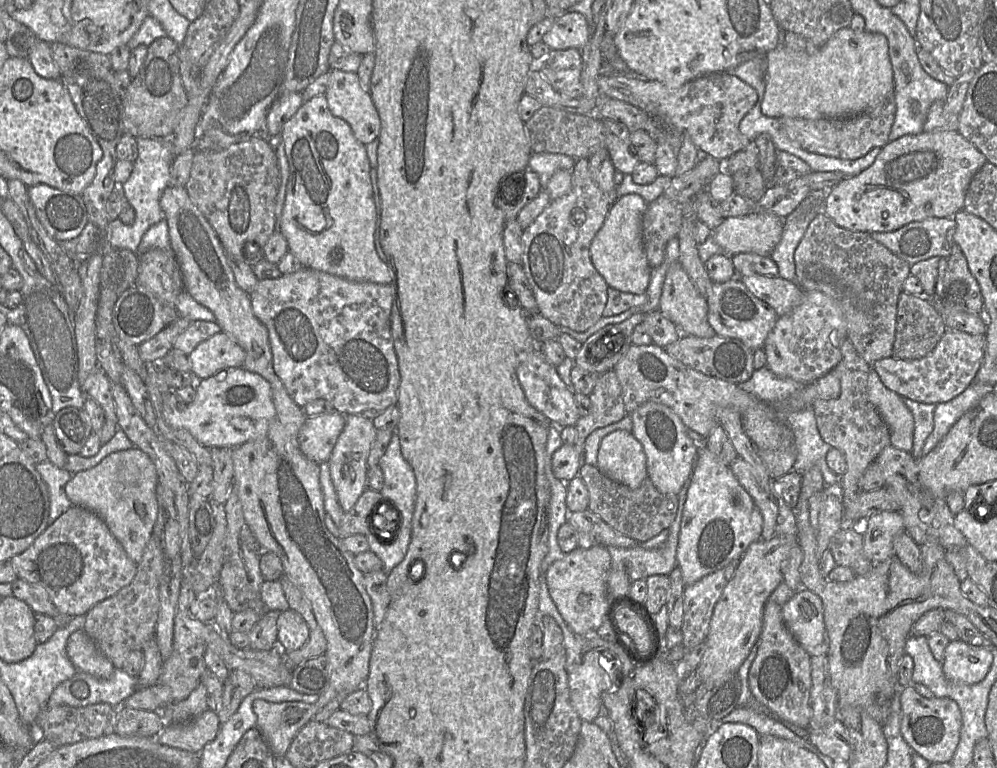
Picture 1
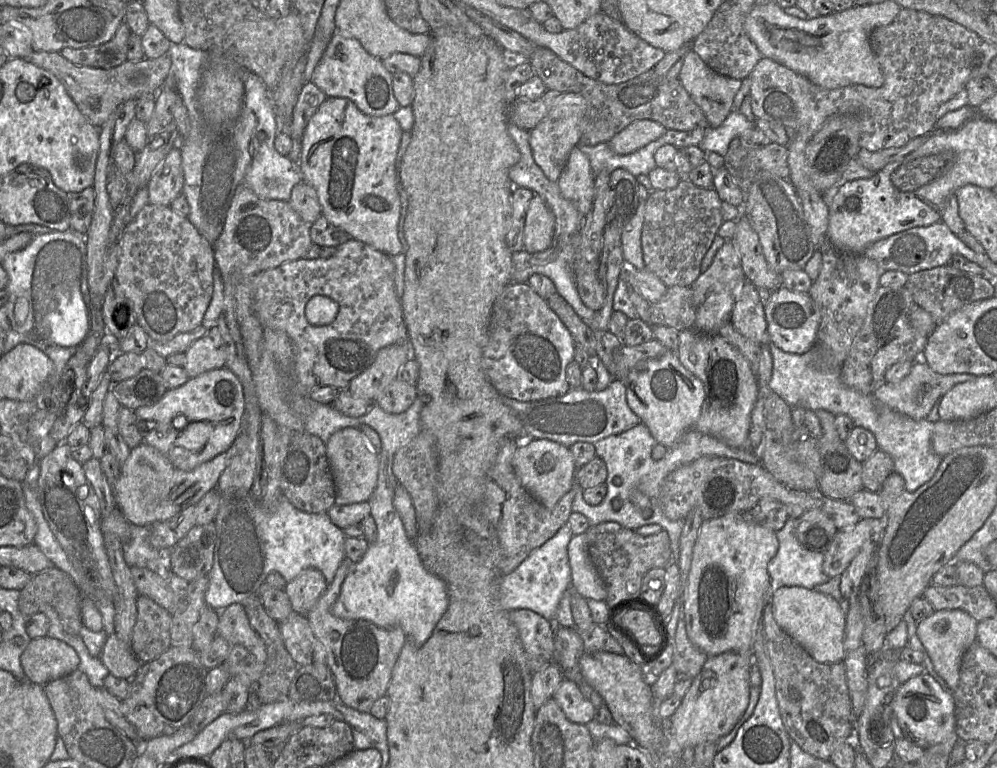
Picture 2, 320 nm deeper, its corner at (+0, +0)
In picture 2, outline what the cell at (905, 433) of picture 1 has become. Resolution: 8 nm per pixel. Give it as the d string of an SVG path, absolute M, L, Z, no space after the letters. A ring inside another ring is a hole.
M918 359L912 363L910 372L906 377L895 383L883 382L873 391L872 395L881 404L913 420L921 420L931 411L939 397L942 397L957 383L972 380L976 376L979 375L968 373L939 374L934 372L922 359Z

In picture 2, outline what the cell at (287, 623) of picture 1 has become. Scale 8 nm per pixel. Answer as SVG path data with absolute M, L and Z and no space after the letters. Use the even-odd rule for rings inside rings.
M307 568L287 583L285 593L288 595L292 609L297 615L306 615L326 591L328 585L323 573L317 568Z

